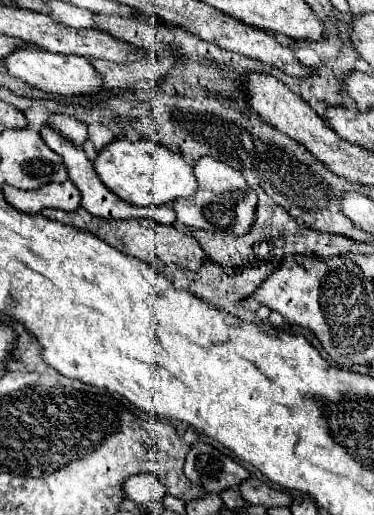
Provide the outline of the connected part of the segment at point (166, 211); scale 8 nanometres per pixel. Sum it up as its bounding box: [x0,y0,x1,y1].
[40,123,176,225]

